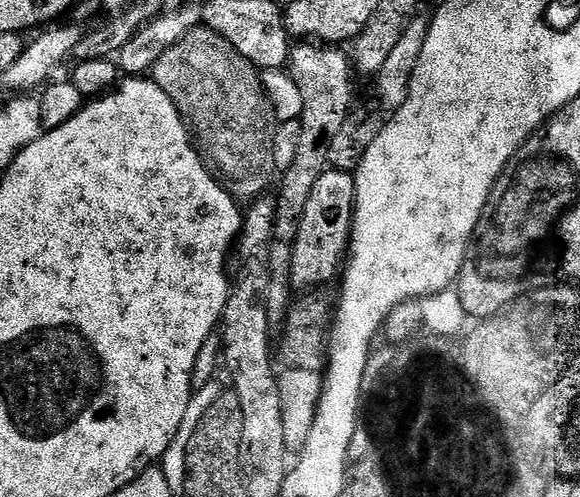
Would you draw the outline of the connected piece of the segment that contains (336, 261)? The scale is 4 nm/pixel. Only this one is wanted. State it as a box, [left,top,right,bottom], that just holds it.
[292,167,358,289]

